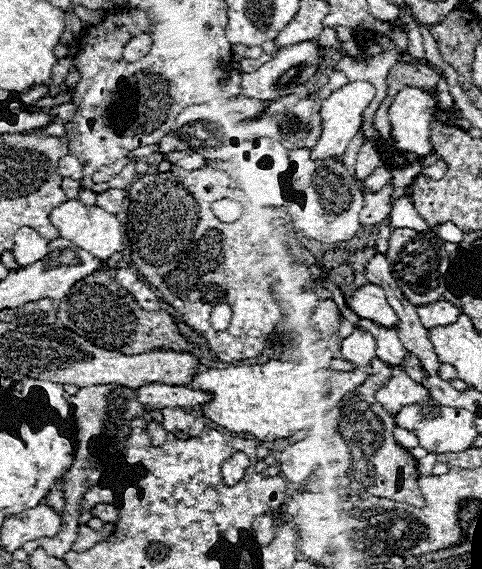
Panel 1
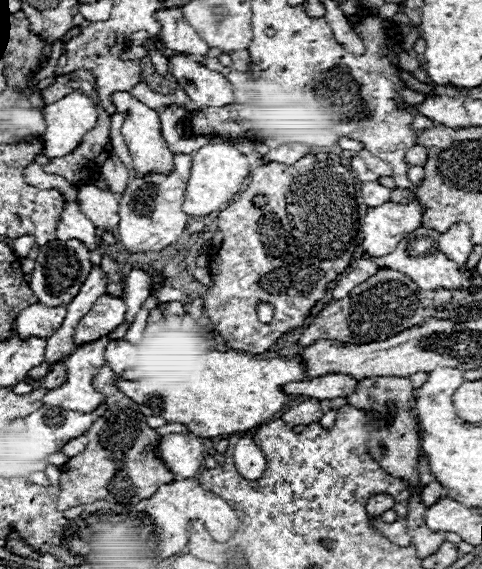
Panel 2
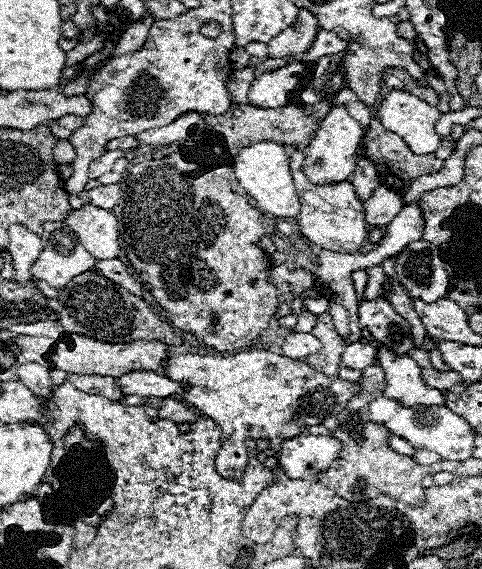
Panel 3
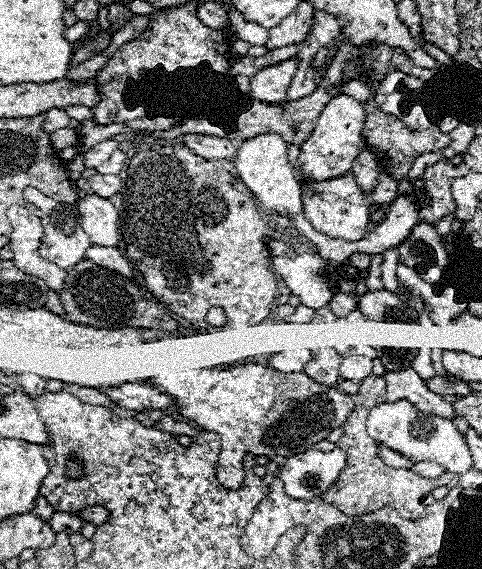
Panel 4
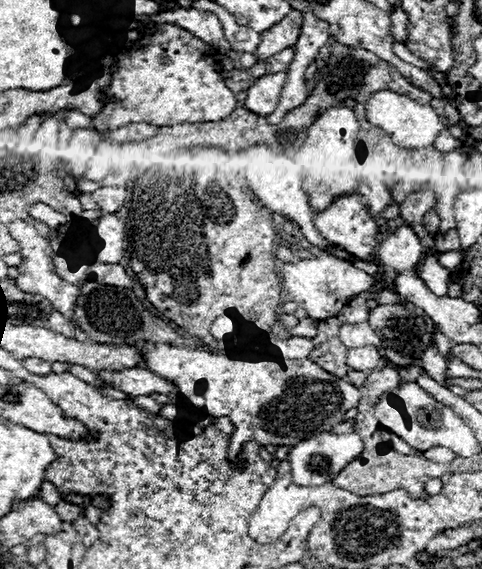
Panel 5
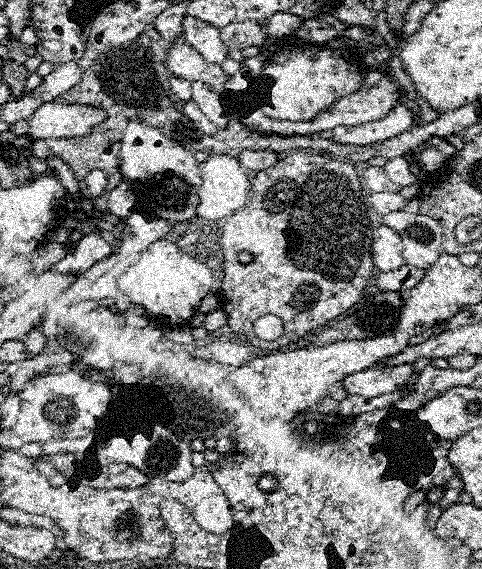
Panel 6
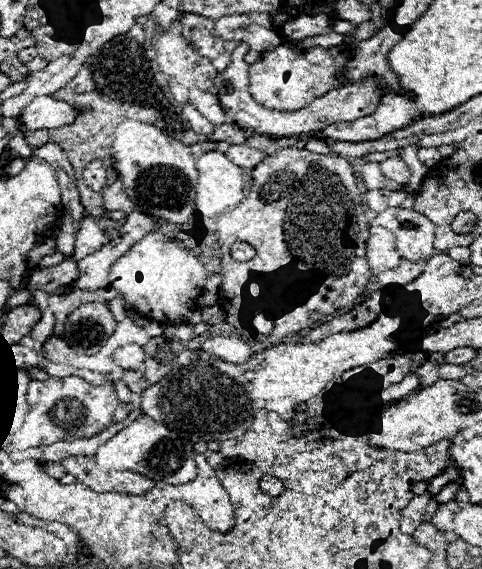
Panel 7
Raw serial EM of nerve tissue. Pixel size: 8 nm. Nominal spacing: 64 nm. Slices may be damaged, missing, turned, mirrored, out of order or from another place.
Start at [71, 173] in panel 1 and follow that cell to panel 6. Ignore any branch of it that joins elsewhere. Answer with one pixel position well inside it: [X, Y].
[431, 160]

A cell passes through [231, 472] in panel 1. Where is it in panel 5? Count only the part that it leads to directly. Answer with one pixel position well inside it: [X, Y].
[270, 400]

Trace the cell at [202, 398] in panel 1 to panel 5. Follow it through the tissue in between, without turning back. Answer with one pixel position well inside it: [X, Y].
[140, 382]

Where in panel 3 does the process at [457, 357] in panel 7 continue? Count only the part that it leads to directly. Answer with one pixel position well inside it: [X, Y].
[37, 379]

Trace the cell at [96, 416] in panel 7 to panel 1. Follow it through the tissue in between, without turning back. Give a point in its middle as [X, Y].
[441, 429]

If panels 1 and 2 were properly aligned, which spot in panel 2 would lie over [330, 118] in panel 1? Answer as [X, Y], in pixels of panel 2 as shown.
[148, 126]

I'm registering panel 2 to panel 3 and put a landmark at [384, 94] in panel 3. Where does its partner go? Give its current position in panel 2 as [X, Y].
[97, 94]

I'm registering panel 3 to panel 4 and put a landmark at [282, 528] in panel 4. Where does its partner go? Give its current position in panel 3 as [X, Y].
[283, 511]

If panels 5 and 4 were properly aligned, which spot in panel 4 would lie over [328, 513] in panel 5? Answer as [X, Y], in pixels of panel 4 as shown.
[320, 530]

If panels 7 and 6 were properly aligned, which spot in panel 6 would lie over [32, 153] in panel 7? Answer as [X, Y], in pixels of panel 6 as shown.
[37, 157]

